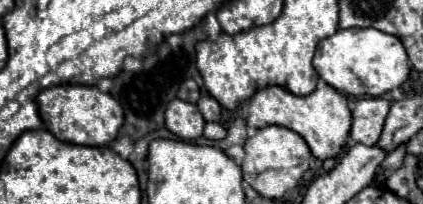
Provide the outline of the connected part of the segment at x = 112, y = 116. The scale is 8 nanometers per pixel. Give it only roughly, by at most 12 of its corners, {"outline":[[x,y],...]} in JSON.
{"outline":[[97,87],[39,93],[45,127],[65,143],[107,147],[121,105]]}

